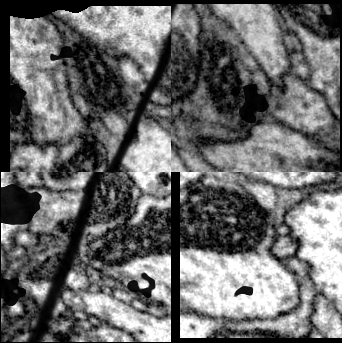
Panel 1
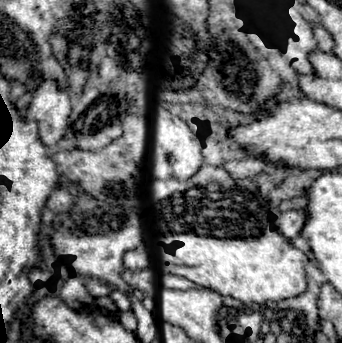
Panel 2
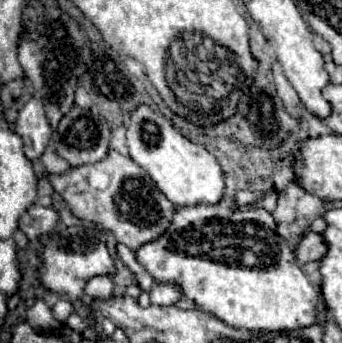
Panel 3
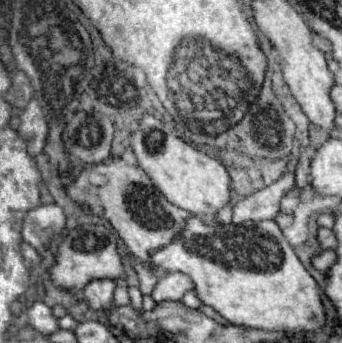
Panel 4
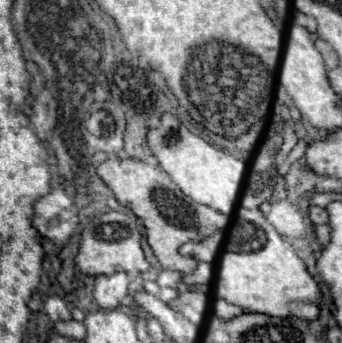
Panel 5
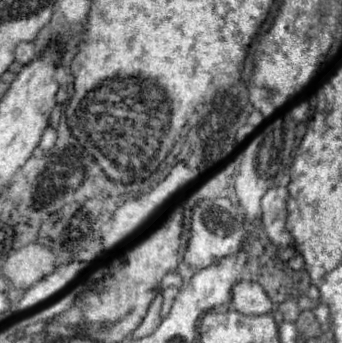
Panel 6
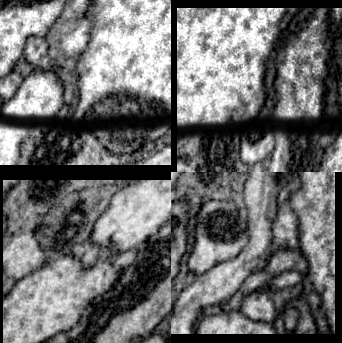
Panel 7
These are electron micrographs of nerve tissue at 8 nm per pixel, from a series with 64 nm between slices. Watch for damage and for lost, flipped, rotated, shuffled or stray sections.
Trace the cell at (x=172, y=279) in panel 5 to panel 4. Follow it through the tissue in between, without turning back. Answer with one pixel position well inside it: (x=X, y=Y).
(x=147, y=279)

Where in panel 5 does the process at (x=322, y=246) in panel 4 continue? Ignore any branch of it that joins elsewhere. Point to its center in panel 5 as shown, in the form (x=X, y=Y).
(x=318, y=217)

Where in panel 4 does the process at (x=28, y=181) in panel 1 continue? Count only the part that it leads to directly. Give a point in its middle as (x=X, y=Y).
(x=34, y=129)

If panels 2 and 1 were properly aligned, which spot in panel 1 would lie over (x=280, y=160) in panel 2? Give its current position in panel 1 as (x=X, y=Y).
(x=279, y=178)

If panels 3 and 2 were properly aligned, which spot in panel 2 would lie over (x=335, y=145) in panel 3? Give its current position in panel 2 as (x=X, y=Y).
(x=331, y=113)

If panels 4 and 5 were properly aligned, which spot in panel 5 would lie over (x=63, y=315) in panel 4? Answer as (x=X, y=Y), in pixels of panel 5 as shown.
(x=78, y=306)

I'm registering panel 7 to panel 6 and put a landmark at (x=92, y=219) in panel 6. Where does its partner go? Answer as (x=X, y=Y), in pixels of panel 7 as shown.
(x=93, y=202)

